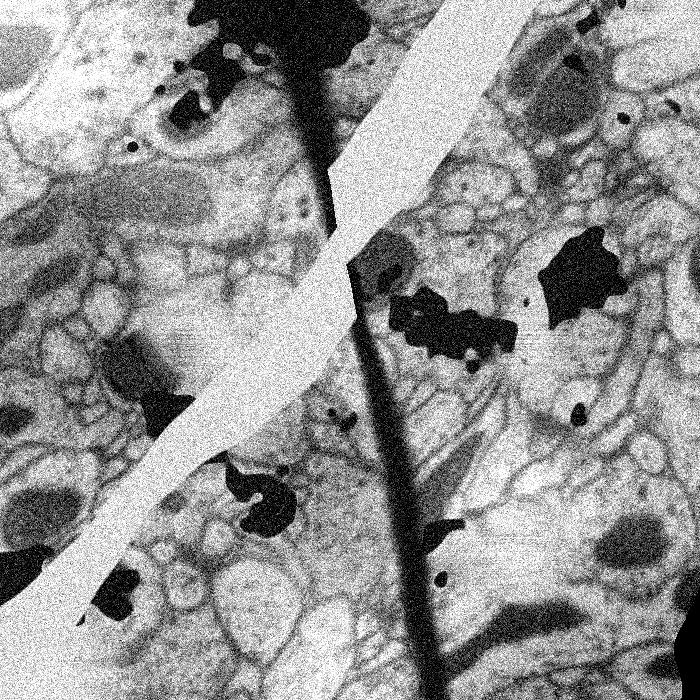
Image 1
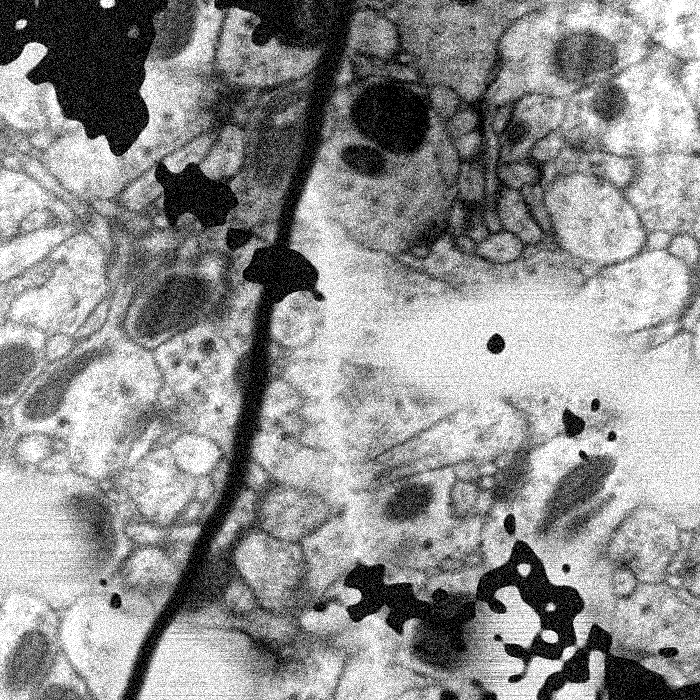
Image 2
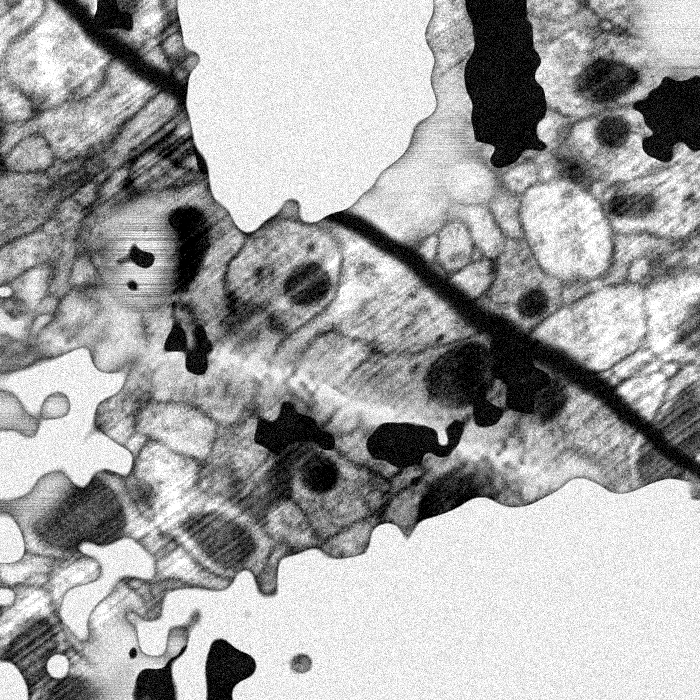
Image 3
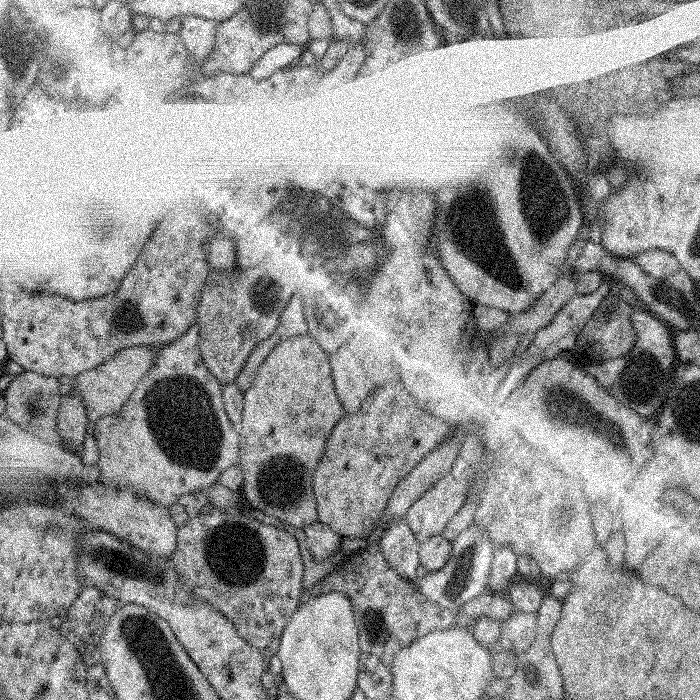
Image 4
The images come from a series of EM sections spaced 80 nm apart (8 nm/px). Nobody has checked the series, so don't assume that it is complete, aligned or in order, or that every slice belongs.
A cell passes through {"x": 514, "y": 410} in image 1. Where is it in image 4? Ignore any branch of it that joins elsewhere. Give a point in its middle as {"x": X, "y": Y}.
{"x": 172, "y": 437}

